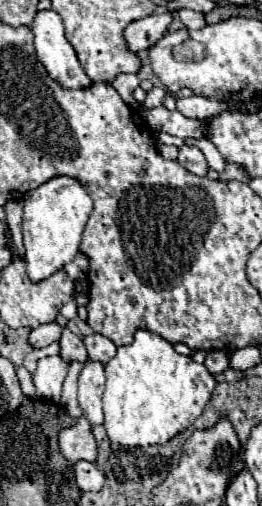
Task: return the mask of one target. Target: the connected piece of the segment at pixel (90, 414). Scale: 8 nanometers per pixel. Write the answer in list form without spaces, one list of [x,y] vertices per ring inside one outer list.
[[[88,361],[78,381],[78,403],[92,425],[104,423],[102,393],[104,393],[104,365]]]

